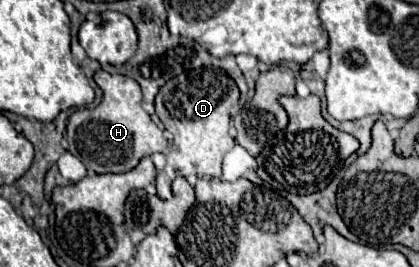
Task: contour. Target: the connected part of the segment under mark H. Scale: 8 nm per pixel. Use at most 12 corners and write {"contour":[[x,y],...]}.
{"contour":[[104,70],[104,98],[68,118],[68,152],[96,174],[149,156],[174,172],[140,84]]}

